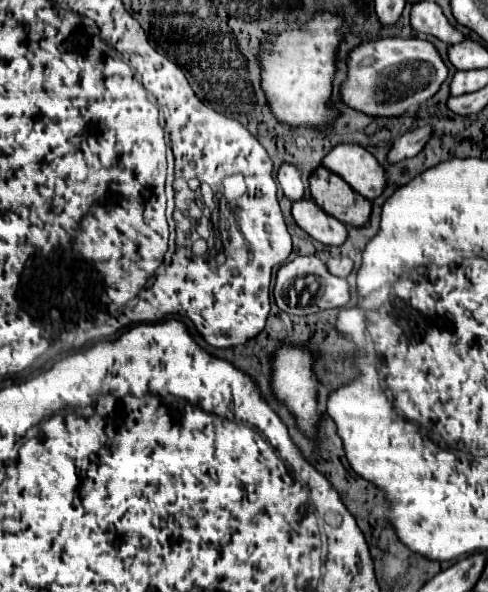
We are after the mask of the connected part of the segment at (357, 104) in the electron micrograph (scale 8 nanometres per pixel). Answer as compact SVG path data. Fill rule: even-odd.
M375 39L365 41L347 55L347 79L341 85L341 101L371 117L401 117L429 97L447 79L447 67L433 43L423 39Z

